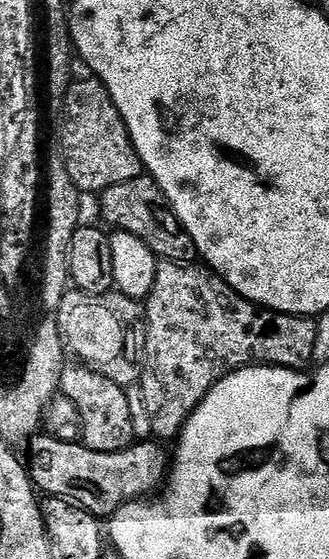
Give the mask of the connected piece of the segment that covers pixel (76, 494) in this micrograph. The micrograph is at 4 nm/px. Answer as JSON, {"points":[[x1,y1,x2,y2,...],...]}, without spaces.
{"points":[[37,435,32,438,30,448,33,486,41,494,72,501,101,519,111,518,131,501,147,498,151,489,159,490,170,472,170,453,152,439,137,440,121,453,103,453,90,451,83,443,60,442,49,435]]}

